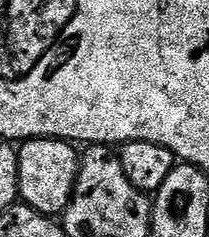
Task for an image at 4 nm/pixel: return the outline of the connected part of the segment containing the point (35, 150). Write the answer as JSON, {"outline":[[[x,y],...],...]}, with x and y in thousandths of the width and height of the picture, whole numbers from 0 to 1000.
{"outline":[[[115,591],[86,612],[91,844],[201,911],[278,916],[321,890],[378,747],[383,646],[354,603],[311,591]]]}

